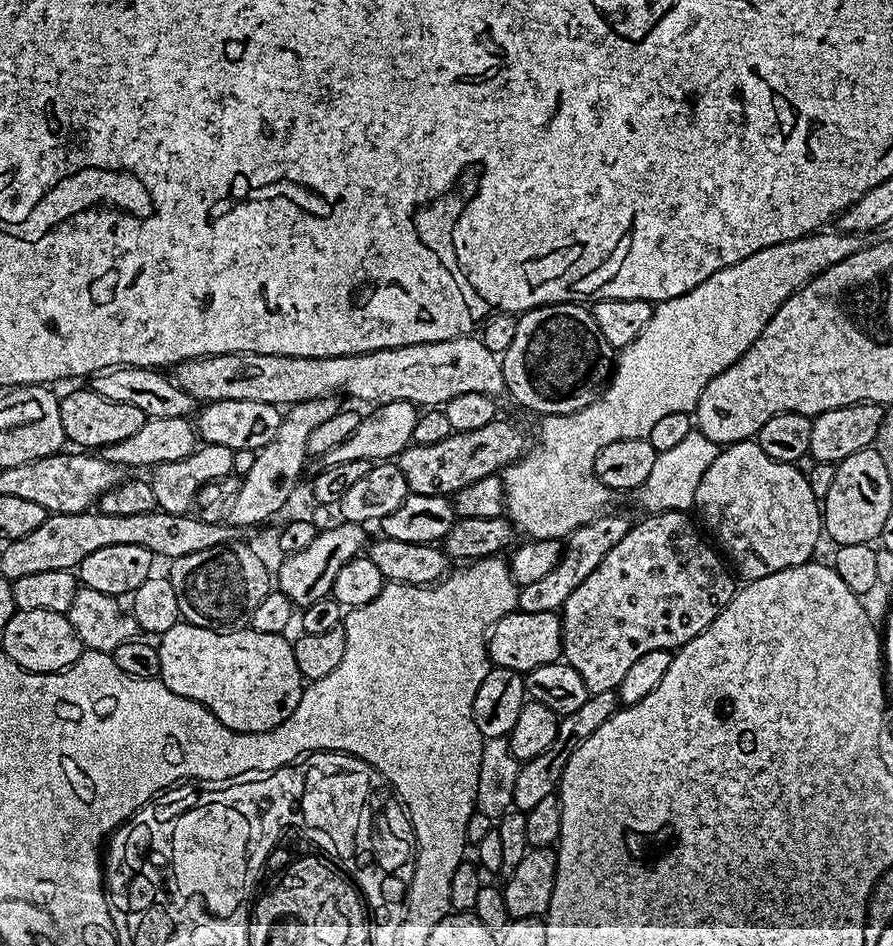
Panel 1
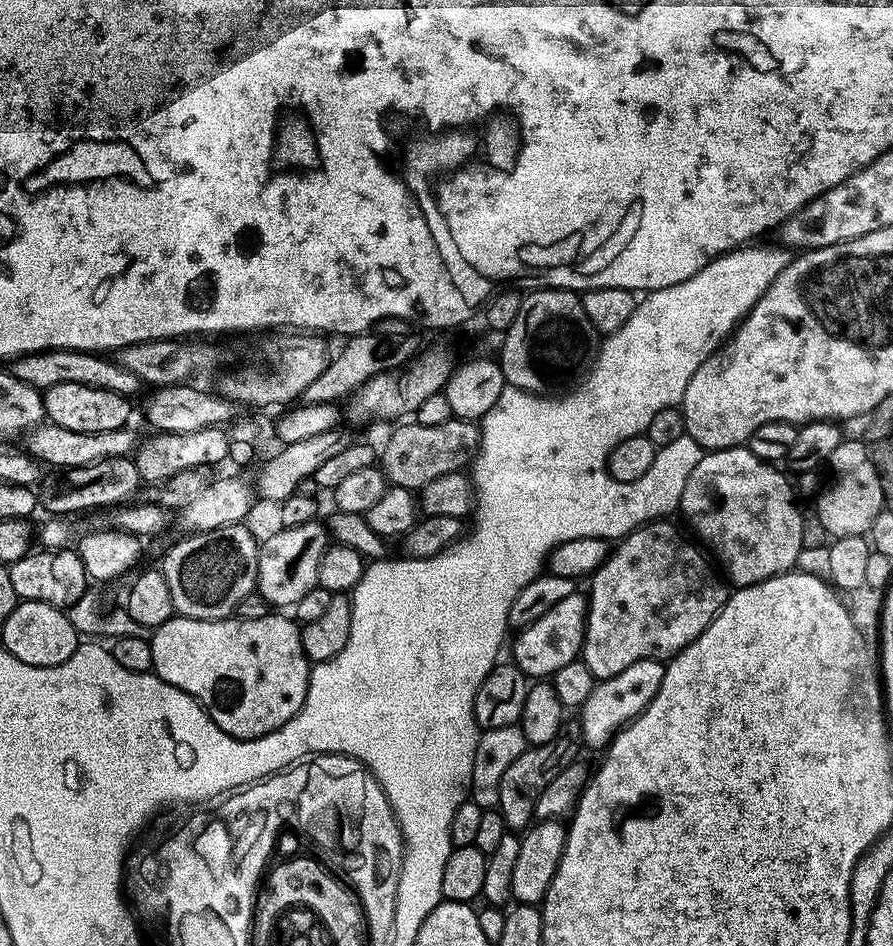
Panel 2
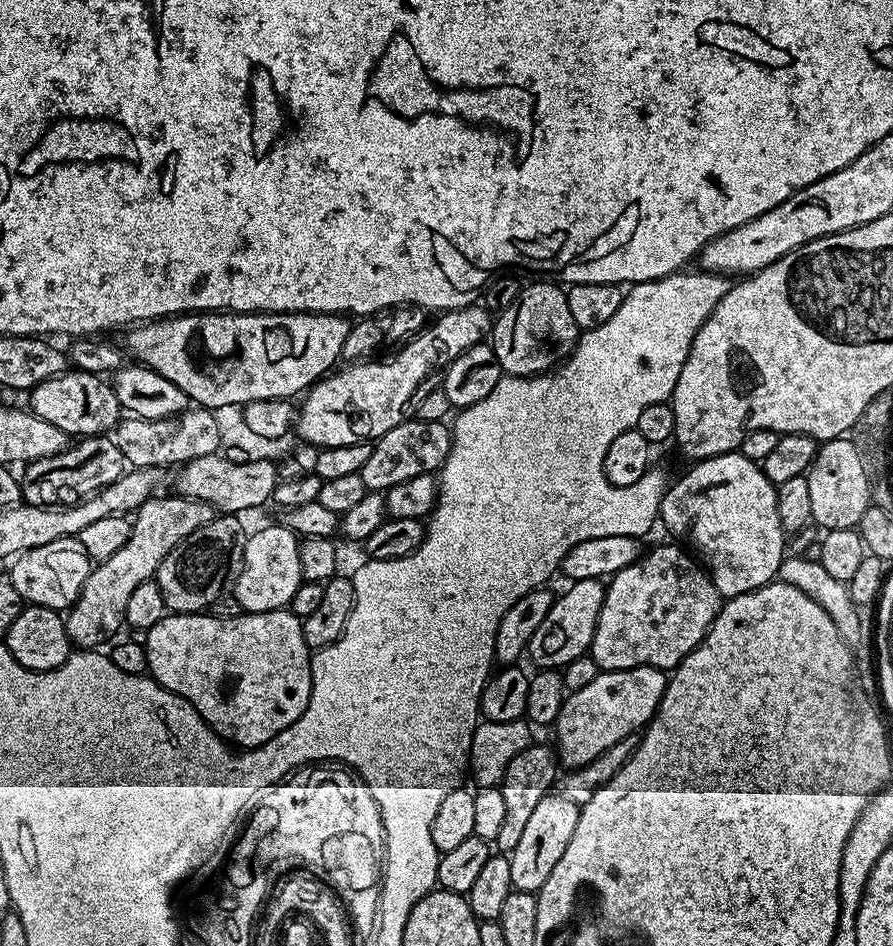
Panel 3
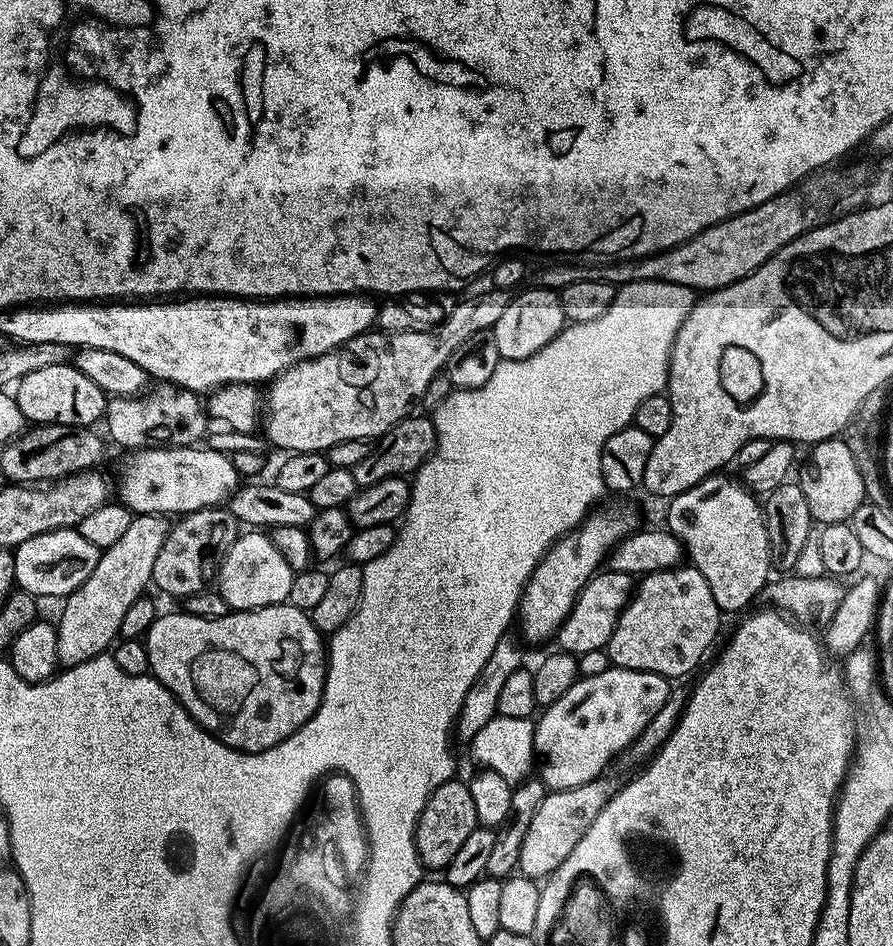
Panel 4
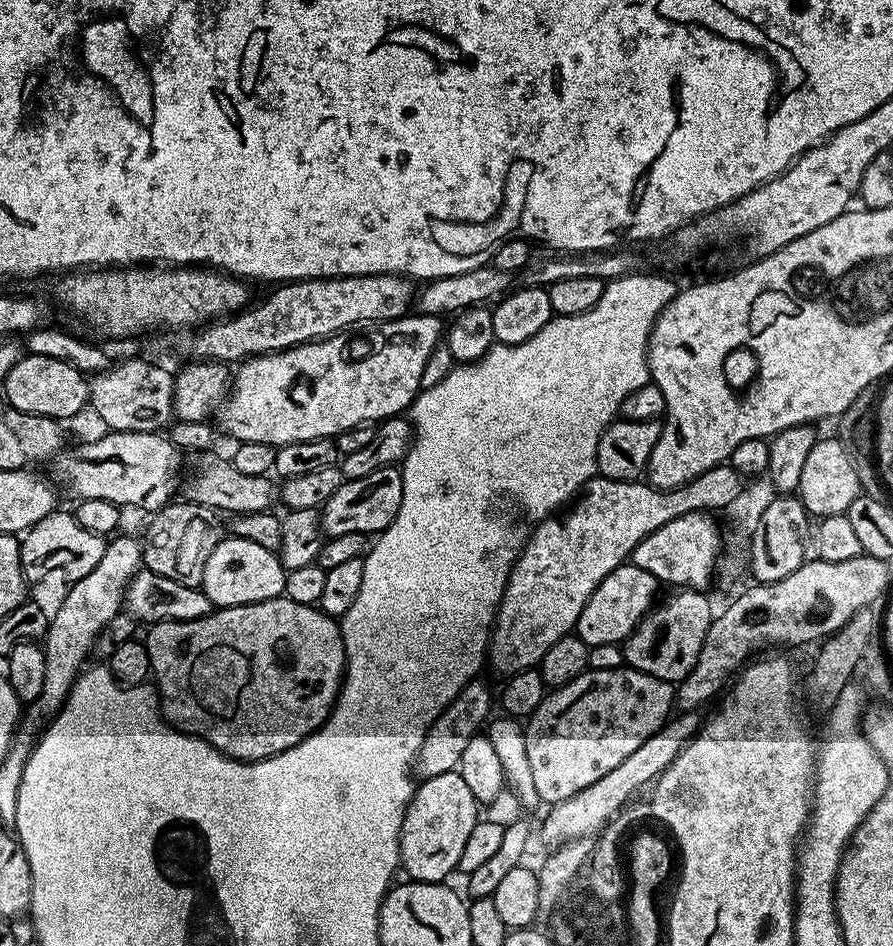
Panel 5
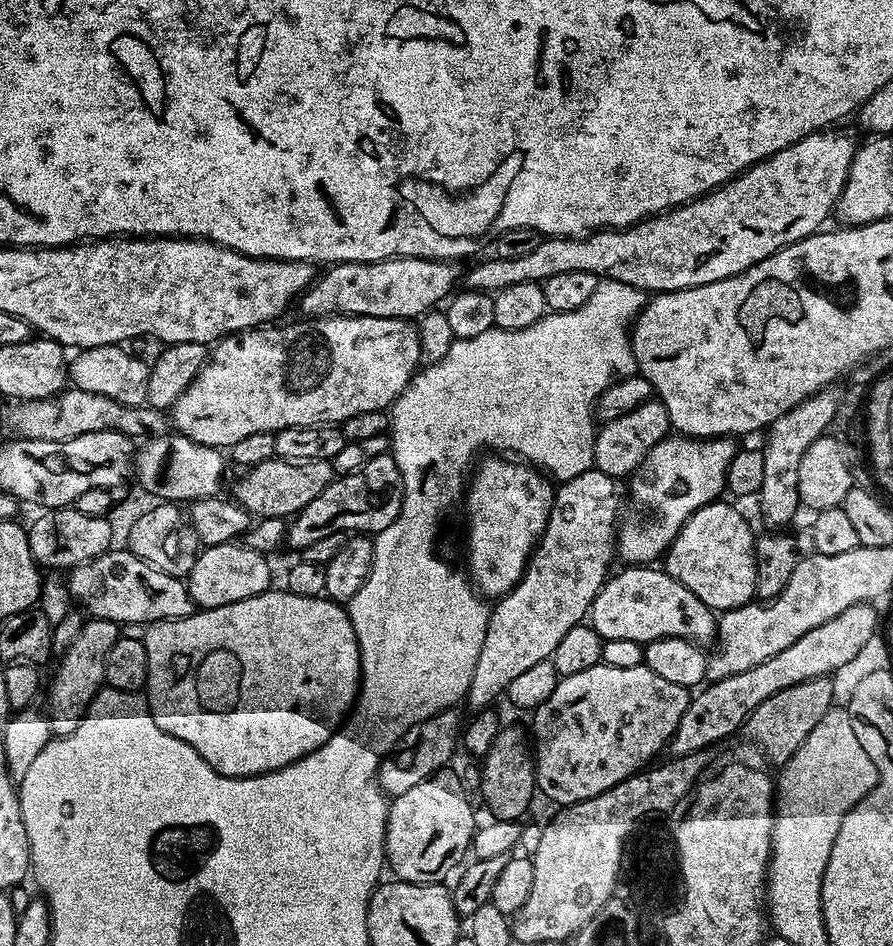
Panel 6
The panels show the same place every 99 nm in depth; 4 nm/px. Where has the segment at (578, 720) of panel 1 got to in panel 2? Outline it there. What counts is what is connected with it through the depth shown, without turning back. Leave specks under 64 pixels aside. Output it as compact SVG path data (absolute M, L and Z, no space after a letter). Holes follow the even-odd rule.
M565 726L550 742L528 746L510 766L506 767L497 792L498 811L504 820L505 829L520 834L536 820L536 807L542 790L546 790L551 780L557 774L562 774L566 766L577 763L579 756L576 755L579 754L580 748L582 749L582 737L579 727Z

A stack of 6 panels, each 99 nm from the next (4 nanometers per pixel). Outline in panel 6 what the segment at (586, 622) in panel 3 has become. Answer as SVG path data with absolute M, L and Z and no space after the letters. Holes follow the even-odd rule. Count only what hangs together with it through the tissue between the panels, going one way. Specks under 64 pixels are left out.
M624 566L621 572L609 575L600 588L600 592L592 600L590 609L590 623L592 629L600 635L601 640L613 640L614 638L627 638L630 642L649 644L662 638L682 638L691 644L708 646L715 641L718 616L713 609L698 598L682 582L678 582L669 572L665 572L660 566Z

